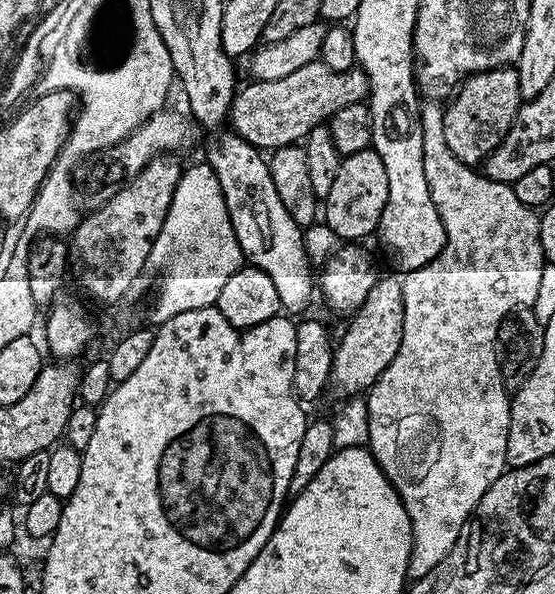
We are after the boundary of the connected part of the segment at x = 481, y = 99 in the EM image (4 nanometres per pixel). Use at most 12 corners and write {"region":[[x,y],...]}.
{"region":[[516,69],[468,75],[444,107],[443,140],[477,168],[523,99]]}

